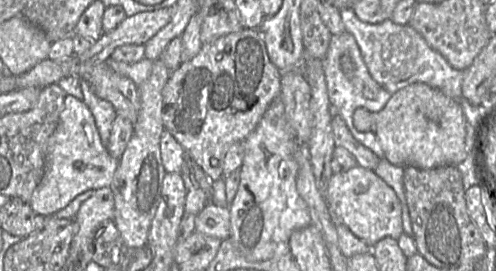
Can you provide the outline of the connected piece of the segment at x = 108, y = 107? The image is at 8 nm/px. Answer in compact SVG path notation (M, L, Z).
M79 79L79 83L83 93L83 102L92 113L100 139L107 147L112 124L117 115L116 110L110 102L97 97L90 89L89 83L86 80Z

